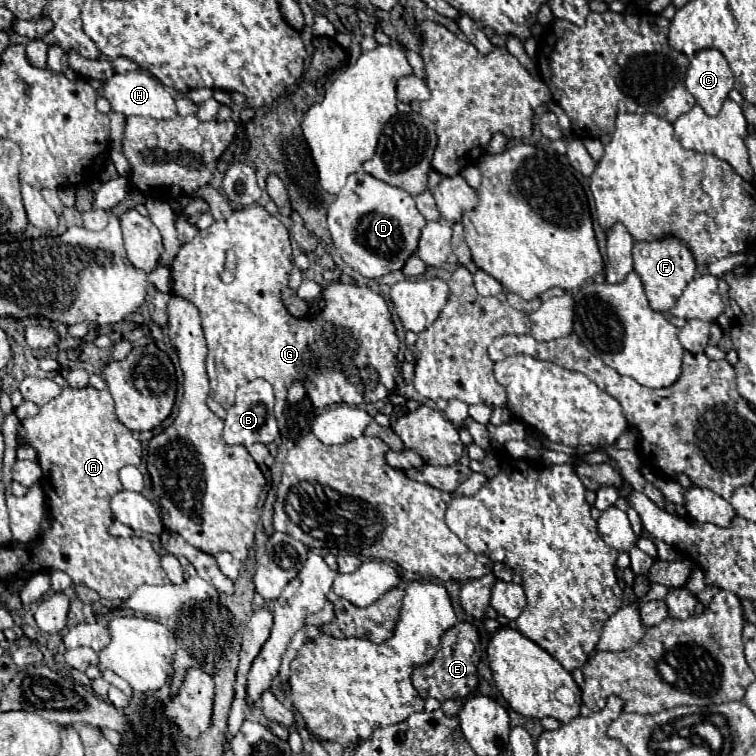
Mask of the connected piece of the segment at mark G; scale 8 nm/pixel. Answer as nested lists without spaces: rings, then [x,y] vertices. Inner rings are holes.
[[[254,204],[246,210],[238,210],[238,212],[232,212],[232,216],[224,218],[224,220],[216,220],[208,230],[202,230],[198,232],[188,244],[184,244],[172,264],[172,280],[174,280],[174,294],[180,296],[180,298],[188,298],[190,302],[194,302],[200,310],[200,318],[202,318],[202,330],[204,330],[204,338],[206,338],[206,346],[208,346],[208,356],[206,356],[206,374],[208,374],[208,380],[210,380],[210,398],[216,400],[218,404],[222,404],[224,408],[232,406],[232,398],[234,398],[234,392],[240,384],[244,382],[250,382],[250,380],[256,380],[256,378],[264,378],[268,380],[272,386],[274,386],[274,392],[278,392],[278,396],[286,396],[290,384],[294,380],[304,380],[306,382],[306,392],[312,400],[312,404],[316,408],[326,408],[326,406],[334,406],[334,404],[350,404],[350,406],[360,406],[360,404],[368,404],[368,402],[378,402],[378,400],[384,400],[388,396],[390,390],[394,390],[396,386],[396,376],[398,376],[398,360],[396,360],[396,352],[398,352],[398,336],[396,336],[396,330],[394,330],[394,324],[392,324],[392,318],[390,318],[390,310],[386,306],[386,302],[382,300],[380,294],[372,292],[370,288],[360,288],[360,286],[354,286],[354,284],[330,284],[324,292],[324,310],[318,314],[318,318],[314,320],[298,320],[294,316],[288,314],[288,310],[284,308],[282,300],[280,300],[280,290],[284,286],[288,286],[288,274],[292,270],[292,262],[290,262],[290,254],[292,254],[292,246],[290,246],[290,236],[288,236],[288,230],[286,226],[272,214],[266,212],[264,206],[260,204]],[[232,250],[238,258],[238,266],[236,266],[236,274],[234,274],[234,280],[230,284],[224,284],[220,280],[220,272],[224,270],[224,256],[226,252]]]

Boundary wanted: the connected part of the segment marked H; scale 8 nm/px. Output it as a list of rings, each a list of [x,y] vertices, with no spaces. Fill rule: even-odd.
[[[146,72],[114,74],[104,84],[104,98],[114,112],[126,116],[150,116],[156,120],[178,116],[170,92]]]

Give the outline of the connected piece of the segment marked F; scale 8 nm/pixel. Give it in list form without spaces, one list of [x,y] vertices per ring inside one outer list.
[[[666,236],[662,240],[652,240],[652,242],[634,242],[632,254],[634,254],[634,270],[642,278],[650,306],[654,310],[668,312],[674,306],[676,298],[684,292],[684,286],[696,274],[696,262],[690,246],[676,236]]]

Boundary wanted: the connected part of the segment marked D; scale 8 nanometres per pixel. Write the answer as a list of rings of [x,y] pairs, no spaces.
[[[354,172],[328,208],[328,228],[342,260],[366,278],[380,278],[388,272],[402,270],[406,260],[416,252],[420,232],[426,226],[414,198],[366,172]]]

